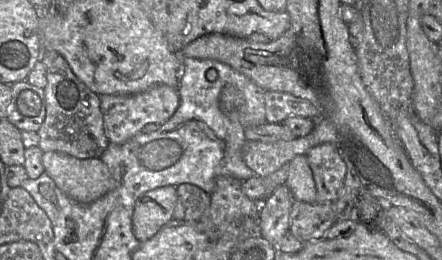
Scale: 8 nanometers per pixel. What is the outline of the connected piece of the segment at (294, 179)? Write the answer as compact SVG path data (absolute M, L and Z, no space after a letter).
M297 155L289 163L288 177L285 181L297 201L314 203L316 185L306 155Z

